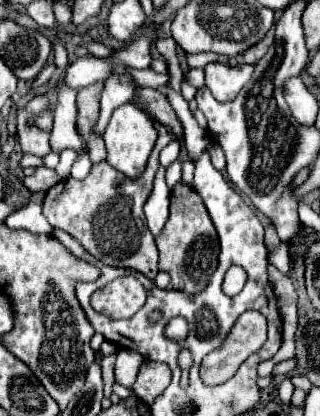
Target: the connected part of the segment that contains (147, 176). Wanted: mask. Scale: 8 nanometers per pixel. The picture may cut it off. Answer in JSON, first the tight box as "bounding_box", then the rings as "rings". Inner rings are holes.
{"bounding_box":[44,121,172,279],"rings":[[[158,121],[154,123],[160,133],[156,147],[148,159],[146,171],[144,175],[140,175],[140,179],[128,179],[126,175],[114,171],[106,161],[102,161],[98,165],[92,165],[92,171],[86,179],[76,181],[68,177],[54,185],[44,197],[44,217],[54,229],[68,231],[84,247],[88,245],[86,251],[90,251],[96,259],[102,259],[106,265],[130,267],[148,275],[148,279],[154,279],[158,273],[158,249],[154,243],[154,235],[146,227],[142,205],[152,191],[154,175],[160,167],[158,155],[172,141],[172,133],[168,131],[168,127],[160,125]]]}

